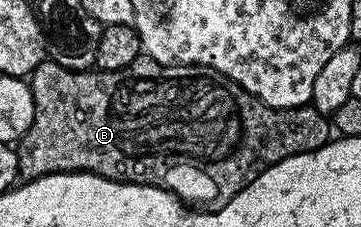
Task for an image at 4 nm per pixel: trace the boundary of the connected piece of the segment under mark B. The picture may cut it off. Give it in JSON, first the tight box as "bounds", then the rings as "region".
{"bounds":[16,56,331,208],"region":[[[142,56],[122,70],[68,70],[46,60],[33,69],[28,83],[35,100],[35,116],[16,147],[21,178],[25,180],[48,174],[98,174],[116,182],[162,186],[182,203],[197,208],[220,208],[267,167],[287,160],[287,156],[311,152],[331,138],[326,115],[311,104],[276,110],[209,66],[164,66]]]}

